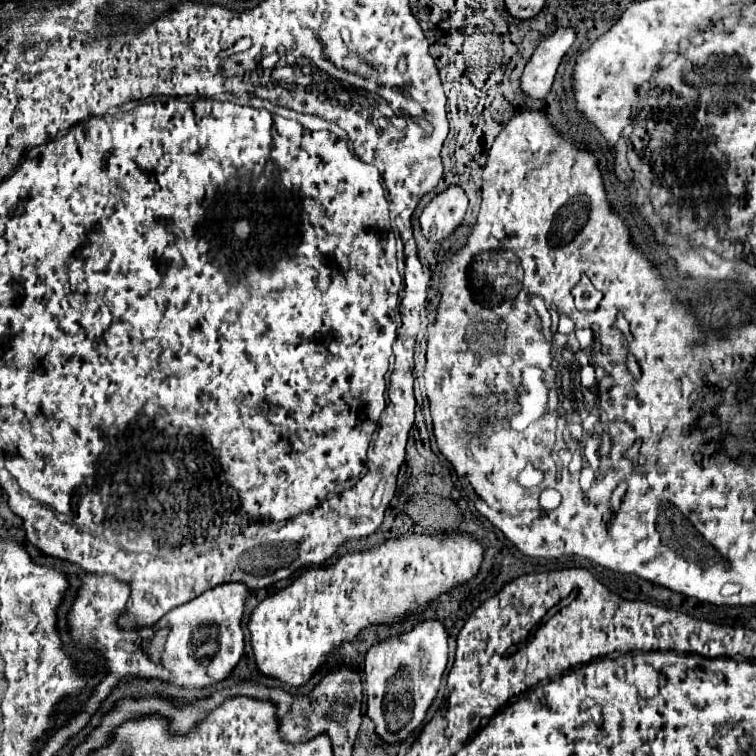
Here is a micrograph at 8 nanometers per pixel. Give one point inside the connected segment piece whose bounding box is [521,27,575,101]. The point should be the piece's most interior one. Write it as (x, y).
(537, 78)

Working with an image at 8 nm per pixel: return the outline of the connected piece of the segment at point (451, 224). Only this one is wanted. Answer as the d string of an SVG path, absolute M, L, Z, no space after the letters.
M449 187L439 193L421 213L423 237L437 245L443 243L461 223L467 211L467 195L461 187Z

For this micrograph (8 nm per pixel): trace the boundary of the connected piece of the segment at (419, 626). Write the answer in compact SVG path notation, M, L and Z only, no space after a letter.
M437 619L417 621L411 631L397 633L371 645L365 655L367 715L387 743L399 743L417 729L433 703L447 667L447 631Z

